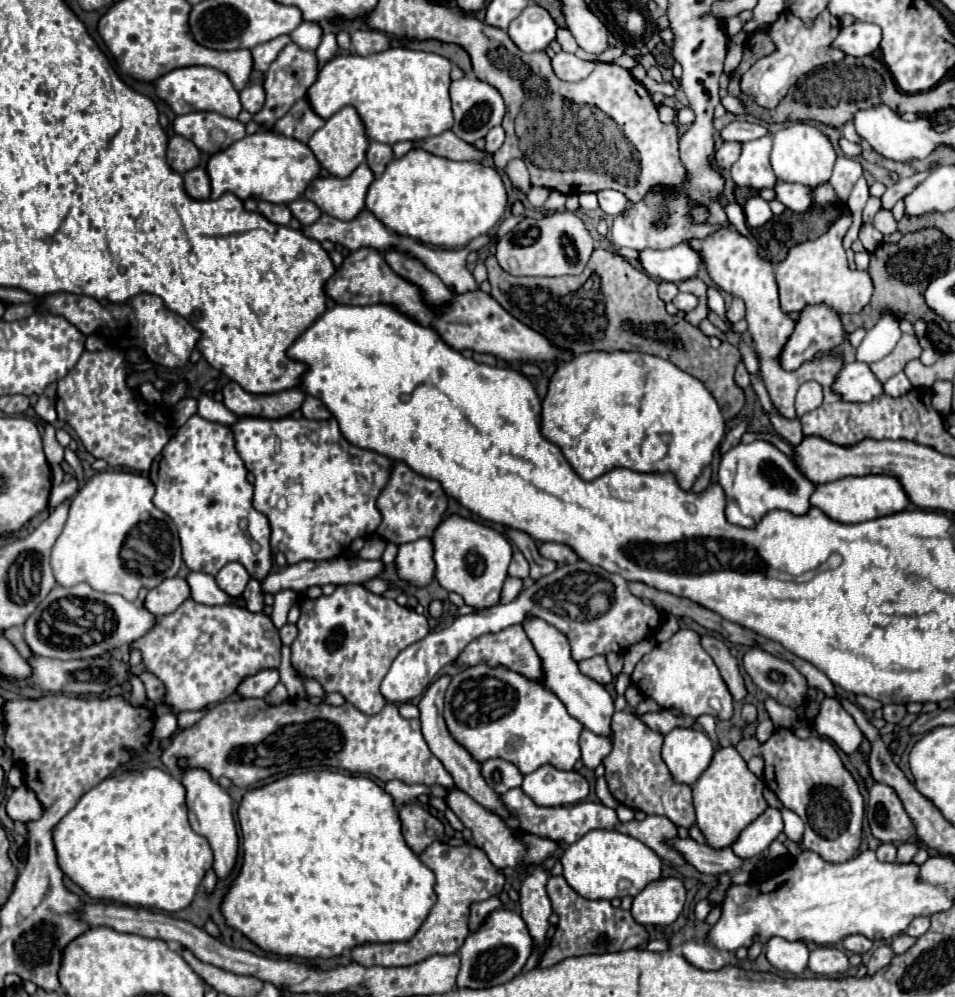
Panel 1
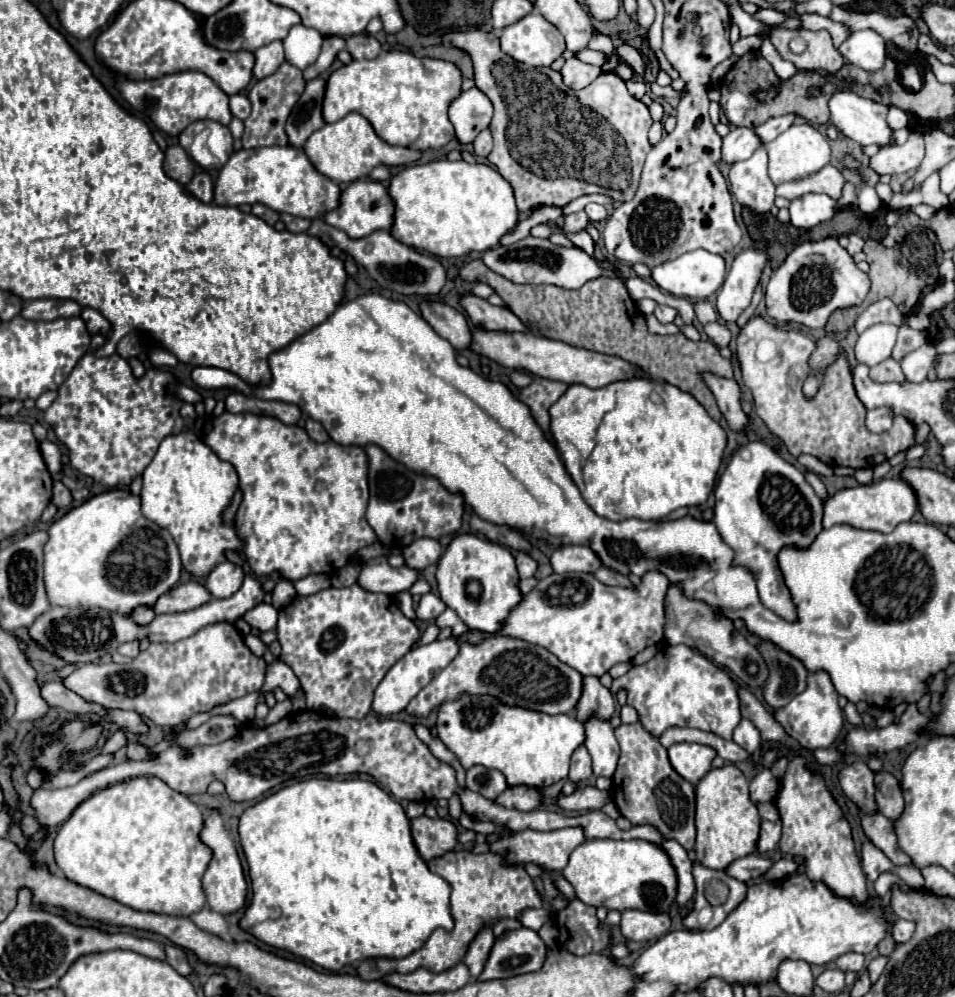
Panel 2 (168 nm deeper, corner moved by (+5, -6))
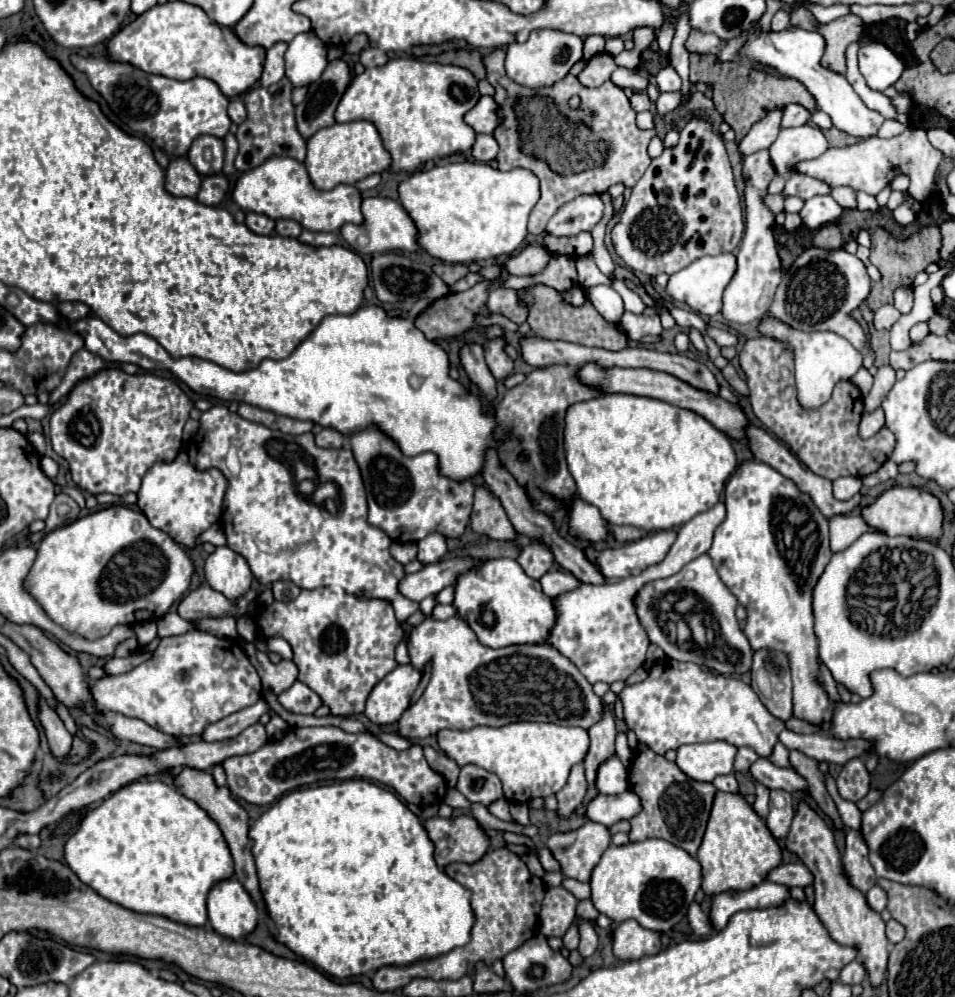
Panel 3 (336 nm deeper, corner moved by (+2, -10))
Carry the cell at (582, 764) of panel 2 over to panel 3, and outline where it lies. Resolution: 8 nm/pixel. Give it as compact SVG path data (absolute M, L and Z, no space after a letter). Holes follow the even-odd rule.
M578 763L572 767L568 783L556 793L558 799L556 813L568 819L574 813L574 809L582 803L584 795L586 795L586 777L584 777L584 767Z

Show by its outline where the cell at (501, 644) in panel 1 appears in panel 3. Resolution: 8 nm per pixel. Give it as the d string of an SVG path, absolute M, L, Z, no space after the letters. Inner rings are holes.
M454 615L446 621L424 619L418 627L412 629L406 645L410 665L422 673L426 673L428 669L430 679L420 699L398 721L398 729L404 739L424 739L436 735L440 729L464 731L476 725L502 727L516 721L544 721L590 729L596 721L600 721L600 713L604 713L602 699L594 695L588 679L576 669L570 659L566 659L550 645L512 645L506 649L490 649L478 641L468 621L464 621L460 615Z

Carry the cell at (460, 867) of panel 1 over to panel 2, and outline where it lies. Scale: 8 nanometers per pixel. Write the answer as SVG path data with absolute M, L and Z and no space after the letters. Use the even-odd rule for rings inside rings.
M449 851L441 857L435 857L427 863L429 869L437 875L441 875L451 885L451 915L455 921L455 927L451 931L447 929L435 929L433 935L425 941L425 945L411 955L403 959L389 959L389 957L377 957L377 959L365 959L359 963L357 973L367 979L381 979L387 973L411 973L413 969L425 967L435 973L451 969L457 965L467 951L467 945L477 935L477 931L483 925L493 925L501 917L515 919L523 909L527 907L541 907L541 899L533 887L531 877L523 867L507 867L503 865L501 857L493 853L481 853L475 855L471 851Z

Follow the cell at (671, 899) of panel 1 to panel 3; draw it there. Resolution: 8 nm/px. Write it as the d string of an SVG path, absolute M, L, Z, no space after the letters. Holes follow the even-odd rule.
M634 919L620 923L614 931L614 955L622 961L638 961L646 955L662 951L660 935L656 931L640 927Z

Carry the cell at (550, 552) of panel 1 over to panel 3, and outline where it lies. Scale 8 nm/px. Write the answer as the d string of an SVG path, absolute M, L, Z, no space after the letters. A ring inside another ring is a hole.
M658 531L658 533L648 533L638 541L610 547L604 551L596 551L588 547L586 557L590 561L598 561L604 577L626 579L632 575L640 575L644 569L664 561L674 541L676 541L676 531Z

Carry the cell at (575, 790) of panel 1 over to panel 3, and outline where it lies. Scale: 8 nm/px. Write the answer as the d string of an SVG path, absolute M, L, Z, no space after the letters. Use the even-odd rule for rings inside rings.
M626 791L620 795L598 795L590 805L588 805L588 819L602 823L606 827L622 821L622 819L632 819L640 813L640 797L636 793Z

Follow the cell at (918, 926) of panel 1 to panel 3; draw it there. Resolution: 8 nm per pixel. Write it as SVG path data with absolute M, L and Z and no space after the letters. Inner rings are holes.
M890 919L886 923L886 937L888 937L890 943L900 943L904 939L904 927L898 921Z

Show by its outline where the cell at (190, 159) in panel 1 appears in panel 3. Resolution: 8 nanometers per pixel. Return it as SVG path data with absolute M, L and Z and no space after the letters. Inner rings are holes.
M186 157L172 159L166 169L166 191L174 197L190 197L194 199L200 189L200 173L192 167Z

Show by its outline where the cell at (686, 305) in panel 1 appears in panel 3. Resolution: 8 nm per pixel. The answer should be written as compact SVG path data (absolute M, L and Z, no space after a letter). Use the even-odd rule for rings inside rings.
M624 313L616 327L620 327L620 331L628 337L630 343L638 343L646 335L660 335L662 333L662 325L656 315Z

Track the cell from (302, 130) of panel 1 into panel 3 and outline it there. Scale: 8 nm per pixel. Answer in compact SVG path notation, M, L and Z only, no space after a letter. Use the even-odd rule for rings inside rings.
M330 61L322 77L308 87L306 99L296 107L296 125L304 139L310 139L318 129L334 125L334 111L352 81L346 61Z

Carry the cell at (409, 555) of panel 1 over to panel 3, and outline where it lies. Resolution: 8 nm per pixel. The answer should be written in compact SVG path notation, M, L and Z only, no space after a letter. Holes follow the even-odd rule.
M430 533L422 541L418 541L418 559L428 565L428 563L438 563L446 555L446 537L442 533Z

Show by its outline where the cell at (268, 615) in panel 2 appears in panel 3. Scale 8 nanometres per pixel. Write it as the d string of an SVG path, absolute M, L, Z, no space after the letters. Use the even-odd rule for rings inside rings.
M272 637L268 641L268 649L278 653L282 659L292 659L292 647L282 637Z

